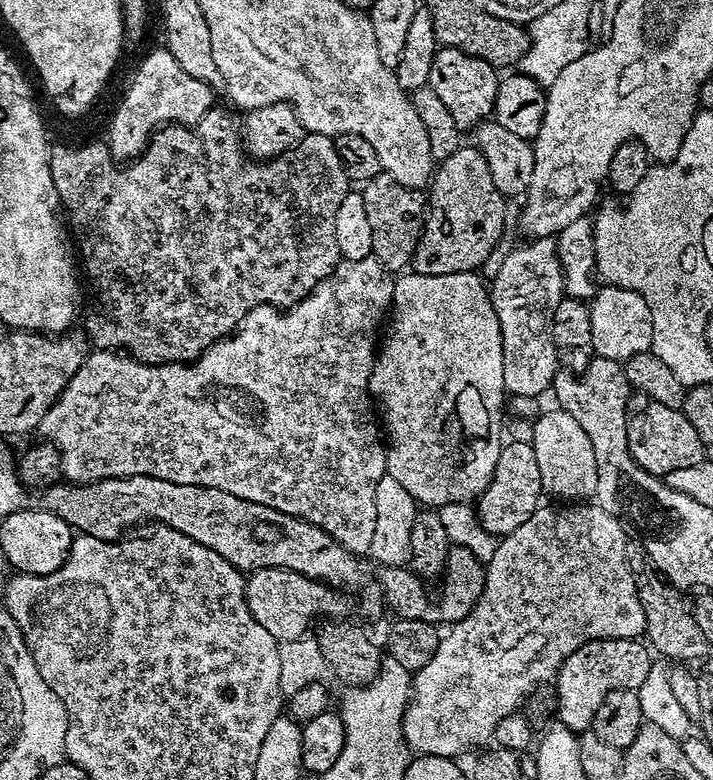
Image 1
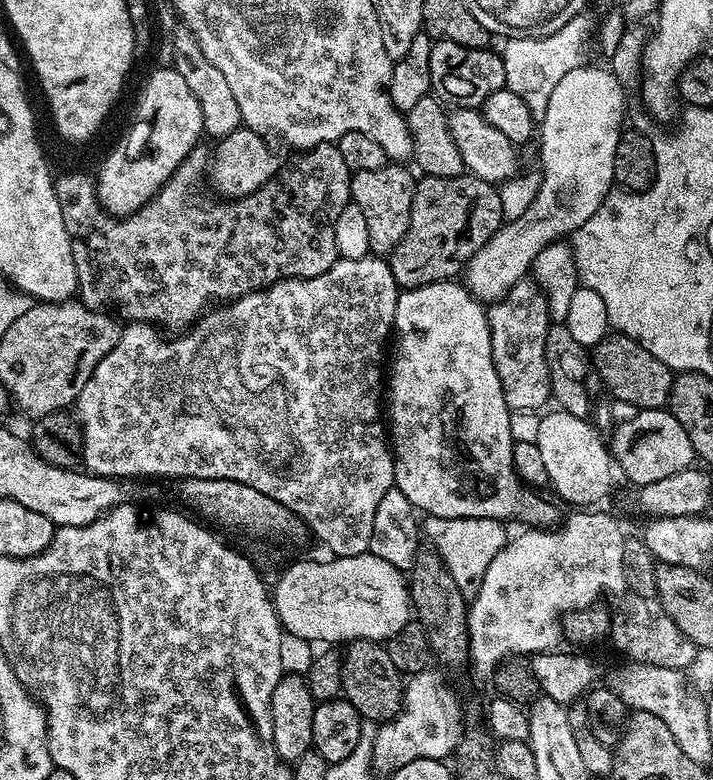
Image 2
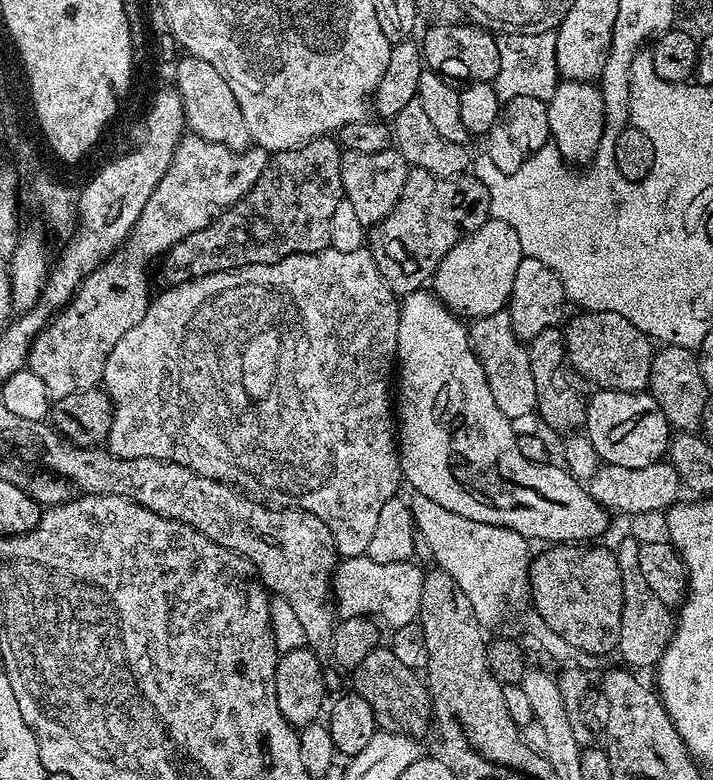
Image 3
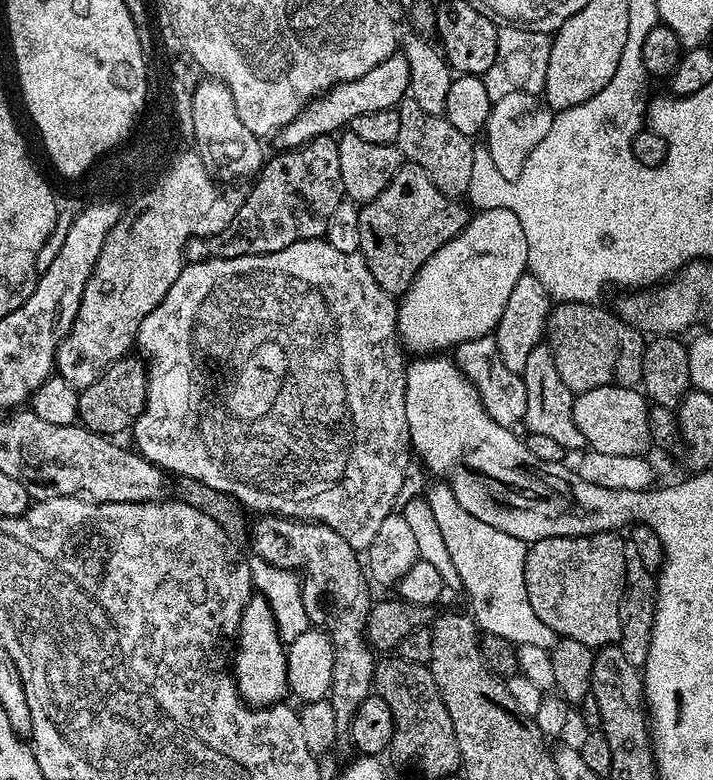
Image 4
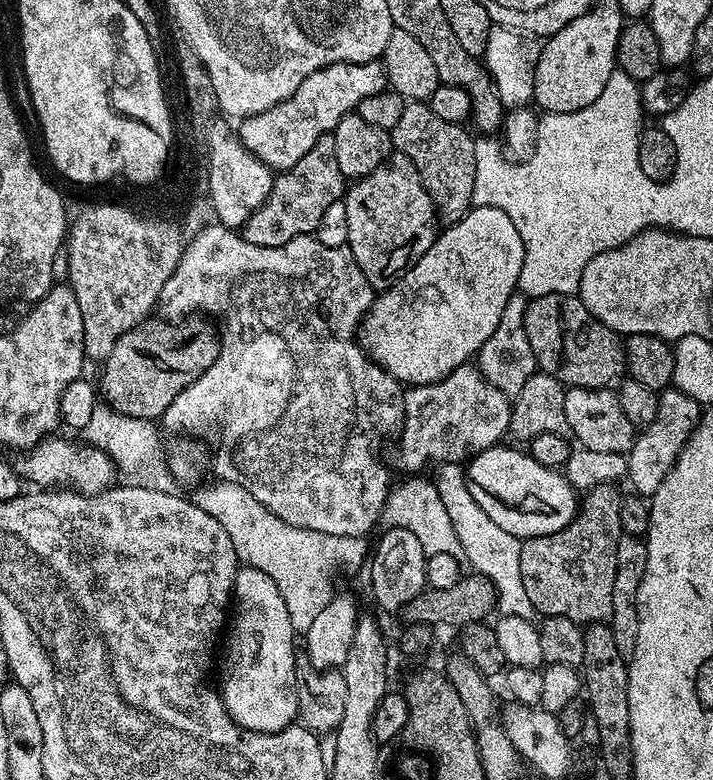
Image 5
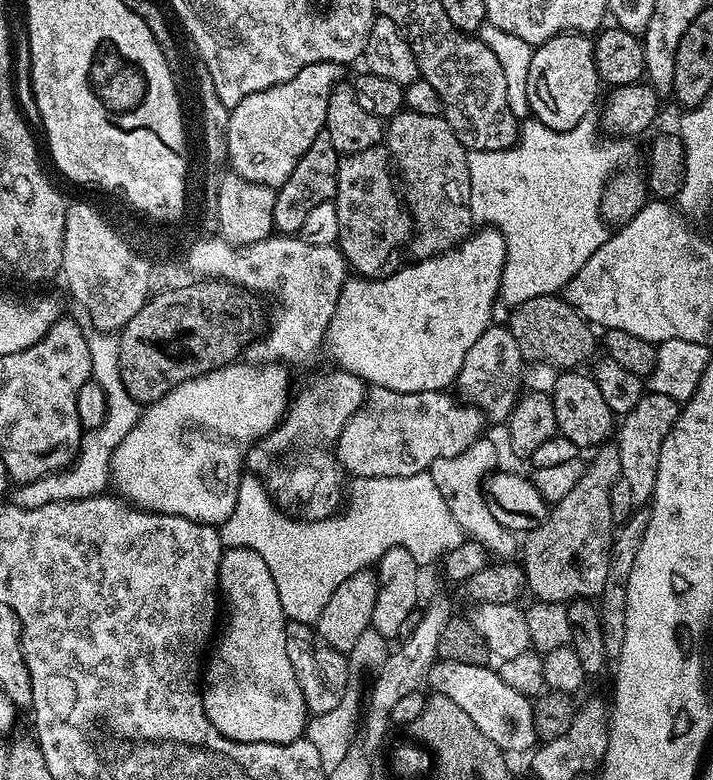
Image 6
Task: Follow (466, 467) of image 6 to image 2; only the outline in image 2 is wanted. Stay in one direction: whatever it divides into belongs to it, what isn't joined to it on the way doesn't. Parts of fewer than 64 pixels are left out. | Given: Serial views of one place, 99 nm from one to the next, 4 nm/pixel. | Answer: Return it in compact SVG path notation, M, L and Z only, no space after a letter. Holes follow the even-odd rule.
M425 515L422 520L422 532L427 543L435 548L442 562L446 562L450 578L458 582L458 590L462 590L468 598L475 596L480 589L486 566L494 562L494 554L501 552L508 543L510 532L504 528L507 527L494 518L438 518Z

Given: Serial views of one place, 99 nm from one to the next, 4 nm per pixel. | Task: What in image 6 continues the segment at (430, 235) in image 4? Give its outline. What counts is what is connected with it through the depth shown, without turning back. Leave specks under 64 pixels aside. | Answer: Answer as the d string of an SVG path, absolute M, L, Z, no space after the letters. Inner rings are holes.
M387 147L341 155L334 199L338 210L338 247L349 269L365 280L384 280L401 267L400 251L405 251L413 233L412 217L402 206Z

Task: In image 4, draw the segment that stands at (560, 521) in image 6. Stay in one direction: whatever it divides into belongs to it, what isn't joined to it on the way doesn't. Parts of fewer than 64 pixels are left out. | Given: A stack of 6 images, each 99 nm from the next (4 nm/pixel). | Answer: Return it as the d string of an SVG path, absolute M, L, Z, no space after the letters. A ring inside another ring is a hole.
M598 532L592 536L579 536L579 534L571 537L559 536L558 538L535 540L529 545L526 556L525 565L525 581L526 596L533 607L534 614L550 629L554 630L557 637L572 638L575 641L582 642L588 648L598 650L606 645L616 644L620 641L621 636L621 616L620 604L621 598L624 596L625 586L625 554L628 551L627 543L622 541L612 532Z

